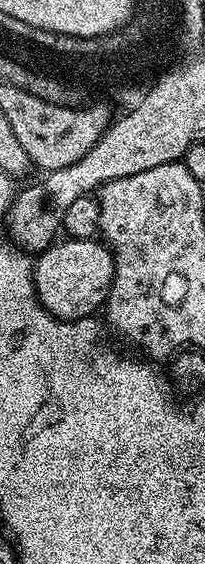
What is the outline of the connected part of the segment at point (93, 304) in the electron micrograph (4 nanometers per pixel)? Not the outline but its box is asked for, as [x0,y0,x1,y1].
[34,238,114,318]

